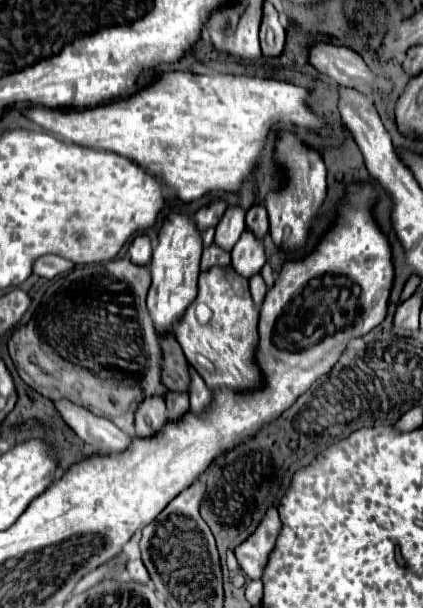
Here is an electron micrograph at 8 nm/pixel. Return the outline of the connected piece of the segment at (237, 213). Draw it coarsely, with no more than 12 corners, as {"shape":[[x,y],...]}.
{"shape":[[228,208],[214,242],[230,252],[244,228],[244,210]]}

